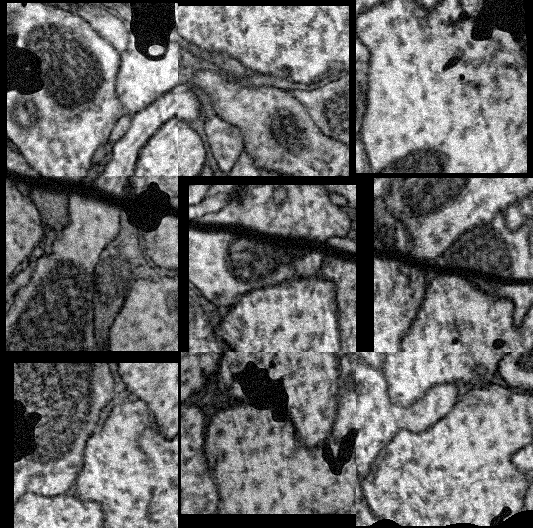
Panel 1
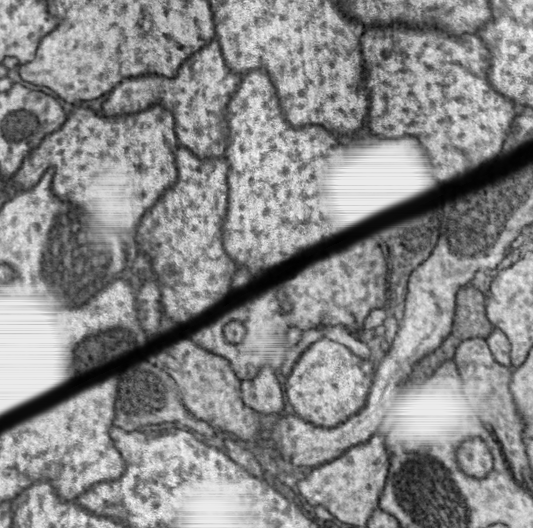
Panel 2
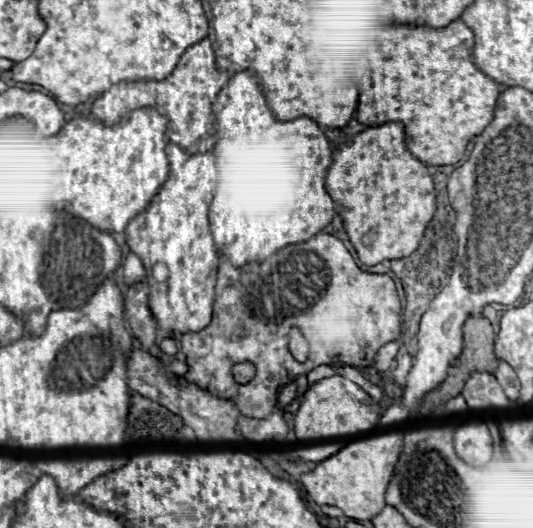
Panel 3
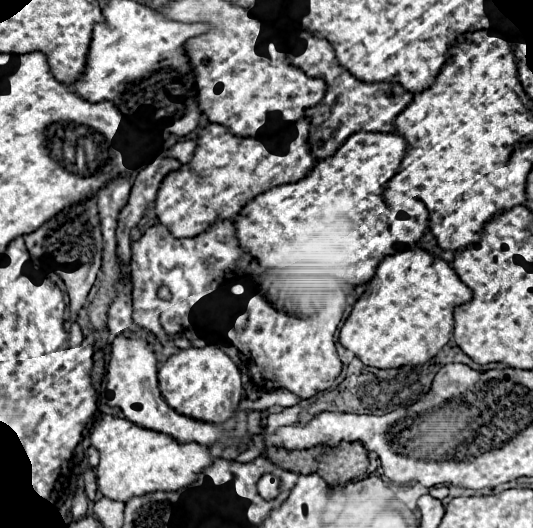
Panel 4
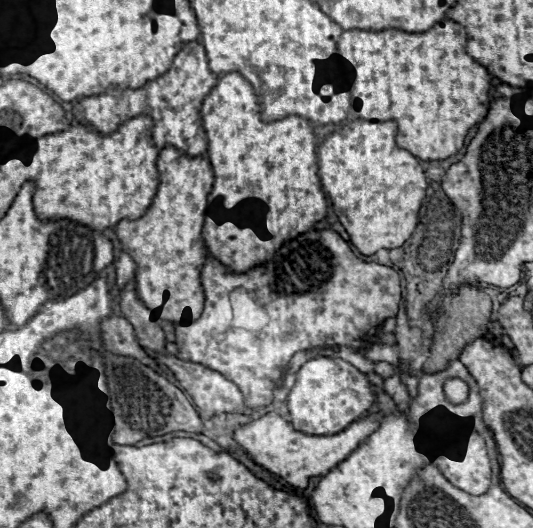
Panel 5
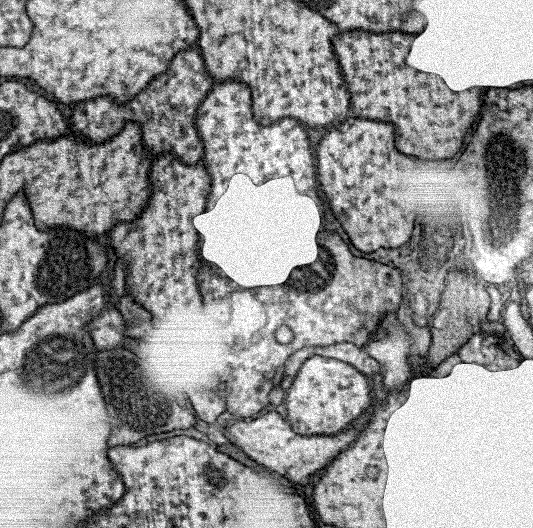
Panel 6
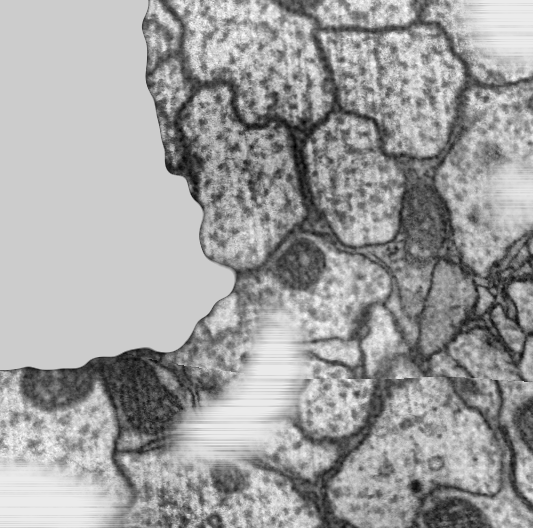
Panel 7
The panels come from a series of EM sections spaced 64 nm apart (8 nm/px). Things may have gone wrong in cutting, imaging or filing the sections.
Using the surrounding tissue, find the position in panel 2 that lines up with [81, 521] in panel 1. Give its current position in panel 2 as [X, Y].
[516, 73]

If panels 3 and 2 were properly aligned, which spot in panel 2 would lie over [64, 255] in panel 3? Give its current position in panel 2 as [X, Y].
[68, 253]

